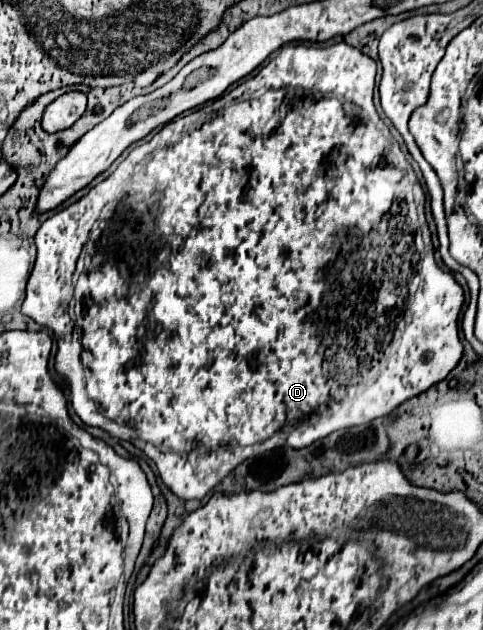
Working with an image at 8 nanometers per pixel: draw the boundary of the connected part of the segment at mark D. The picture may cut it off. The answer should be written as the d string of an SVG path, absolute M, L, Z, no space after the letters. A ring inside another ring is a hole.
M345 42L331 46L319 46L316 43L299 43L296 46L286 44L253 78L247 78L239 86L231 88L219 100L205 104L187 116L179 116L167 122L153 136L151 142L145 142L131 150L131 154L107 180L91 188L89 194L83 196L79 202L61 212L55 212L47 222L43 222L35 236L37 262L27 282L27 296L21 312L37 324L53 330L59 344L55 370L63 374L71 384L71 404L75 412L85 424L91 422L87 426L97 426L111 436L119 440L129 440L137 448L141 448L157 464L161 480L181 500L203 500L215 488L215 484L219 484L231 470L235 470L237 464L247 458L257 458L281 446L307 448L335 430L353 428L379 416L387 416L405 400L419 396L429 386L447 378L447 374L463 358L463 344L459 340L457 328L457 318L465 300L463 288L455 282L451 272L441 270L433 258L431 232L425 220L423 188L405 154L401 152L399 142L391 136L389 128L383 124L373 106L375 72L375 62ZM85 242L85 268L75 284L75 314L81 316L77 326L79 330L83 330L79 336L79 346L81 362L87 376L87 392L83 368L79 366L79 362L71 366L71 330L74 329L74 322L71 322L71 316L67 314L69 302L73 300L71 278ZM129 282L135 284L133 290L129 290Z

